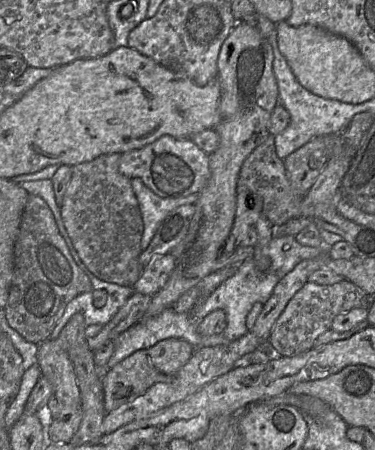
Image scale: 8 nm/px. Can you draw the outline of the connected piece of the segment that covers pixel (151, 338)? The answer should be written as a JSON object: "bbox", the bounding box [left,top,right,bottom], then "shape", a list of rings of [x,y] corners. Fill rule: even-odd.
{"bbox":[107,309,230,369],"shape":[[[166,309],[156,316],[143,317],[140,321],[122,332],[115,340],[113,340],[115,349],[107,363],[107,367],[110,369],[131,354],[139,350],[150,348],[158,342],[170,338],[187,341],[194,348],[225,345],[230,342],[222,335],[222,333],[214,334],[212,336],[201,335],[197,329],[197,321],[190,313],[175,312],[172,309]]]}

